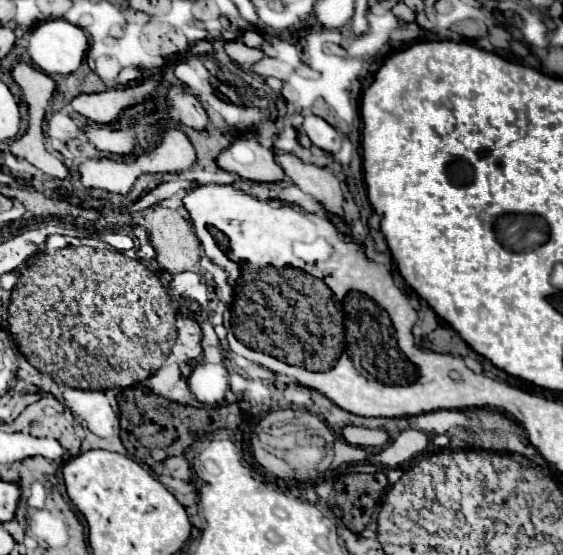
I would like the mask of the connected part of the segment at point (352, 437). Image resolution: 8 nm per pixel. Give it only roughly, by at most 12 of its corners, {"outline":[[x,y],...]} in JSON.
{"outline":[[347,425],[343,437],[349,445],[379,447],[389,435],[383,429]]}

